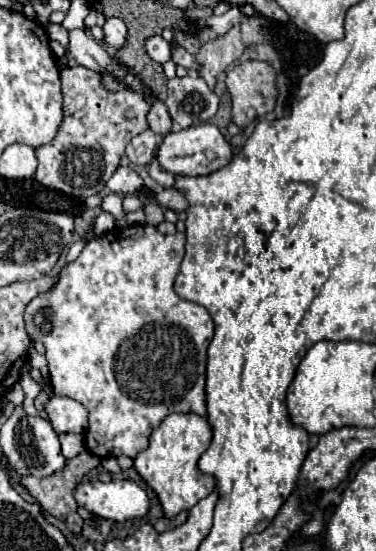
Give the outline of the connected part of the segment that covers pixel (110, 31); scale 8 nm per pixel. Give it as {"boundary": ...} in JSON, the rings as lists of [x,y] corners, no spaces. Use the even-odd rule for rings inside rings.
{"boundary":[[[108,18],[102,26],[104,38],[102,42],[112,46],[112,48],[122,48],[126,44],[126,24],[120,18]]]}

